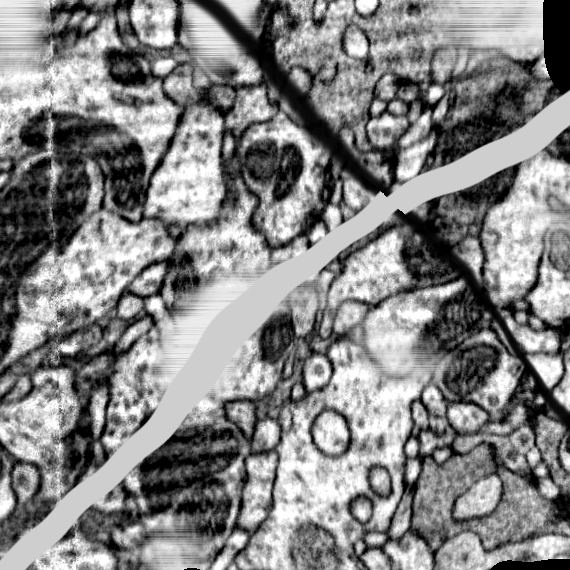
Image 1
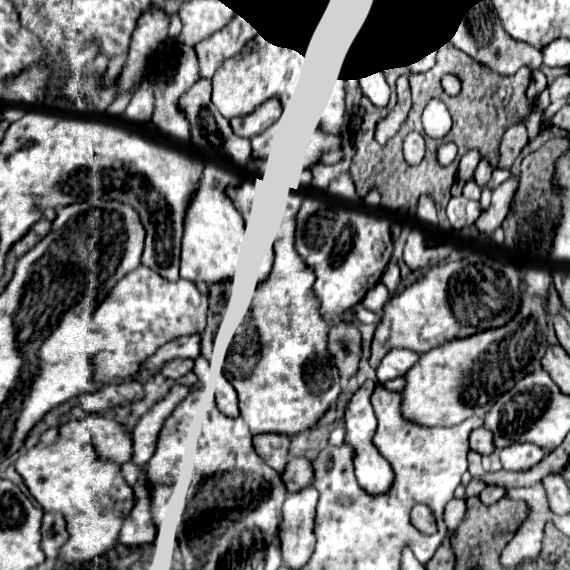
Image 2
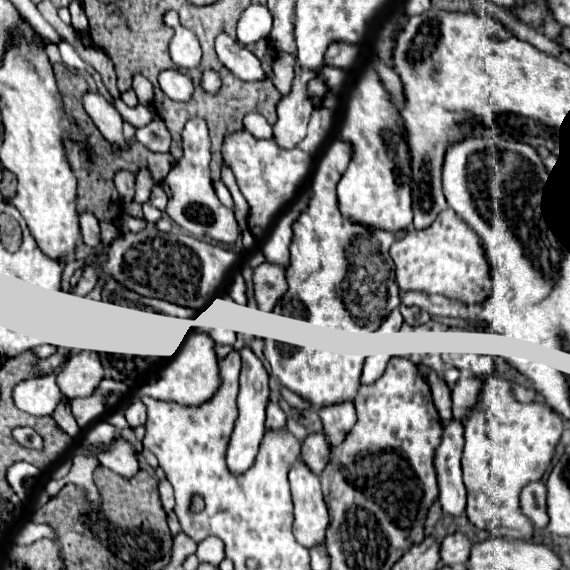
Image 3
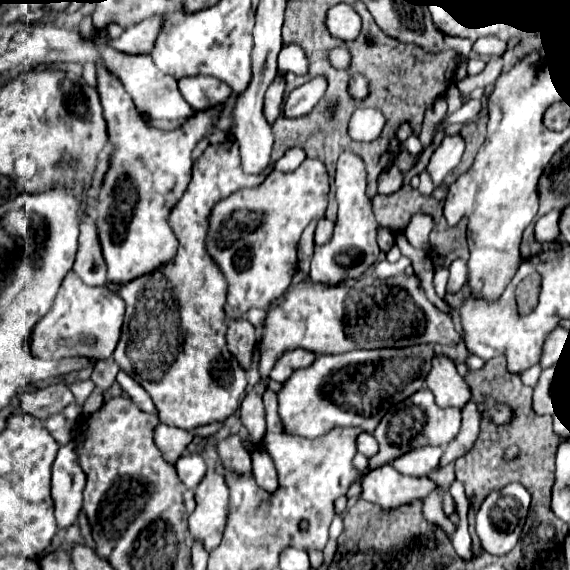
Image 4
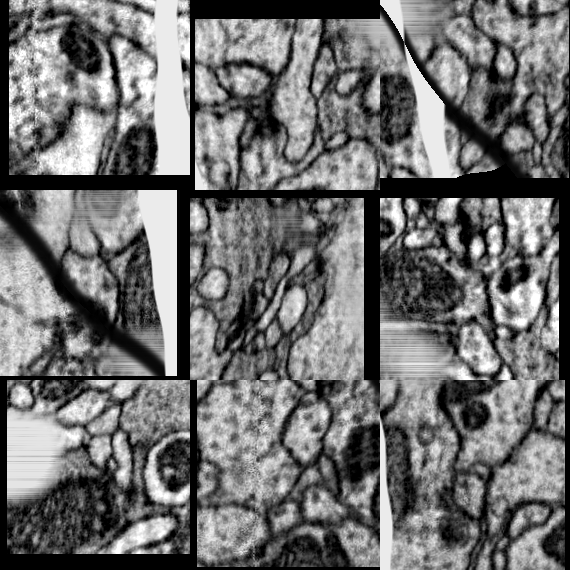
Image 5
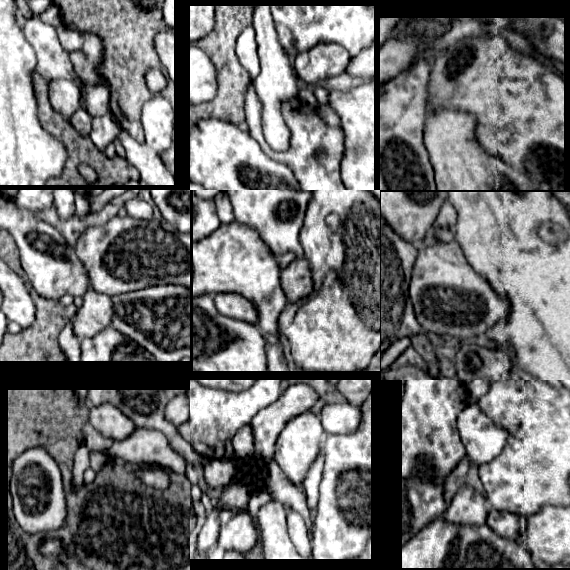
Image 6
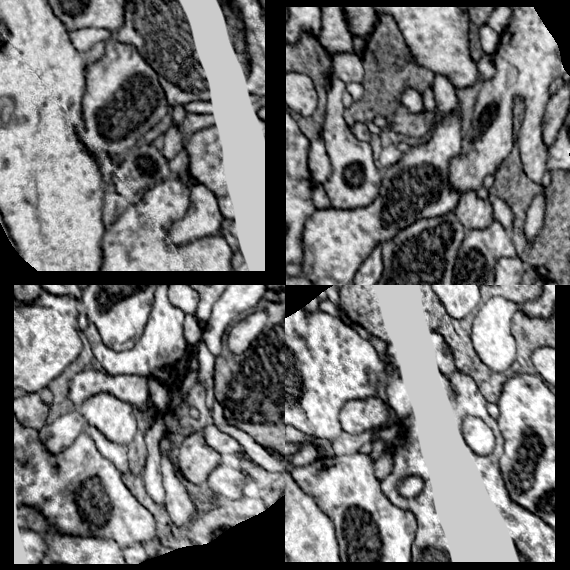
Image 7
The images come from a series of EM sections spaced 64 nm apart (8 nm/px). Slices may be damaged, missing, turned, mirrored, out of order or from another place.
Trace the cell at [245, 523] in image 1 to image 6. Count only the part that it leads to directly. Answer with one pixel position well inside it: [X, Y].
[298, 443]

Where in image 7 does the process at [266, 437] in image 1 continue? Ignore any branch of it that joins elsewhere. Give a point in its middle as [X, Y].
[58, 437]

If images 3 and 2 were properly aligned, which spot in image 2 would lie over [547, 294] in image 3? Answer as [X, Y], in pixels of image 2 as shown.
[29, 356]

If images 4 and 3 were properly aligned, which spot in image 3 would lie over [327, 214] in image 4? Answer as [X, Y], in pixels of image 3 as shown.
[220, 176]

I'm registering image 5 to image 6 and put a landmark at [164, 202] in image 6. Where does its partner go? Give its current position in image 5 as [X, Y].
[391, 234]

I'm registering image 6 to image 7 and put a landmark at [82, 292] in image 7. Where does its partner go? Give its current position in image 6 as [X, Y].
[259, 320]

